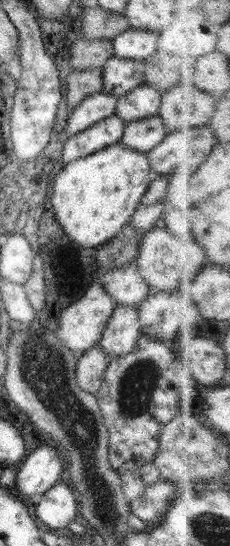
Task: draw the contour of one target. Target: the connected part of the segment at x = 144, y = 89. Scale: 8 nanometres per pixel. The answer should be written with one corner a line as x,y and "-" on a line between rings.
140,84
116,99
114,115
122,118
127,125
132,120
157,116
161,93
148,86

